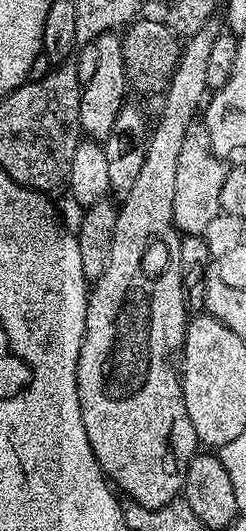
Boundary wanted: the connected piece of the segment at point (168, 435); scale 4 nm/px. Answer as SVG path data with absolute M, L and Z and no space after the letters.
M214 23L205 25L196 36L190 37L182 45L179 64L176 66L175 73L171 76L165 89L165 95L162 97L162 99L164 98L163 109L159 112L159 121L156 124L154 121L153 127L149 132L145 166L141 166L141 174L138 176L136 184L133 185L133 190L129 190L129 194L122 197L121 203L118 205L119 213L117 214L117 226L113 230L113 250L109 254L109 266L105 266L105 274L101 274L101 278L94 281L93 287L90 289L87 297L87 313L85 314L85 334L79 342L77 394L79 395L79 419L85 426L87 446L93 450L95 462L101 466L104 477L124 497L127 495L128 497L126 499L128 501L140 504L146 508L160 508L161 506L165 506L170 500L176 499L182 493L183 483L185 482L185 470L189 466L191 459L197 454L195 431L193 430L193 422L189 418L189 410L185 406L183 382L181 379L183 343L185 342L185 334L187 333L189 311L184 300L182 288L181 250L179 249L181 236L176 229L175 219L173 218L173 190L177 190L177 166L179 165L179 156L188 143L187 131L191 128L191 119L194 118L195 110L198 106L200 109L209 92L205 70L209 67L209 54L213 54L213 46L221 36L221 32L218 32L215 27L216 25Z

